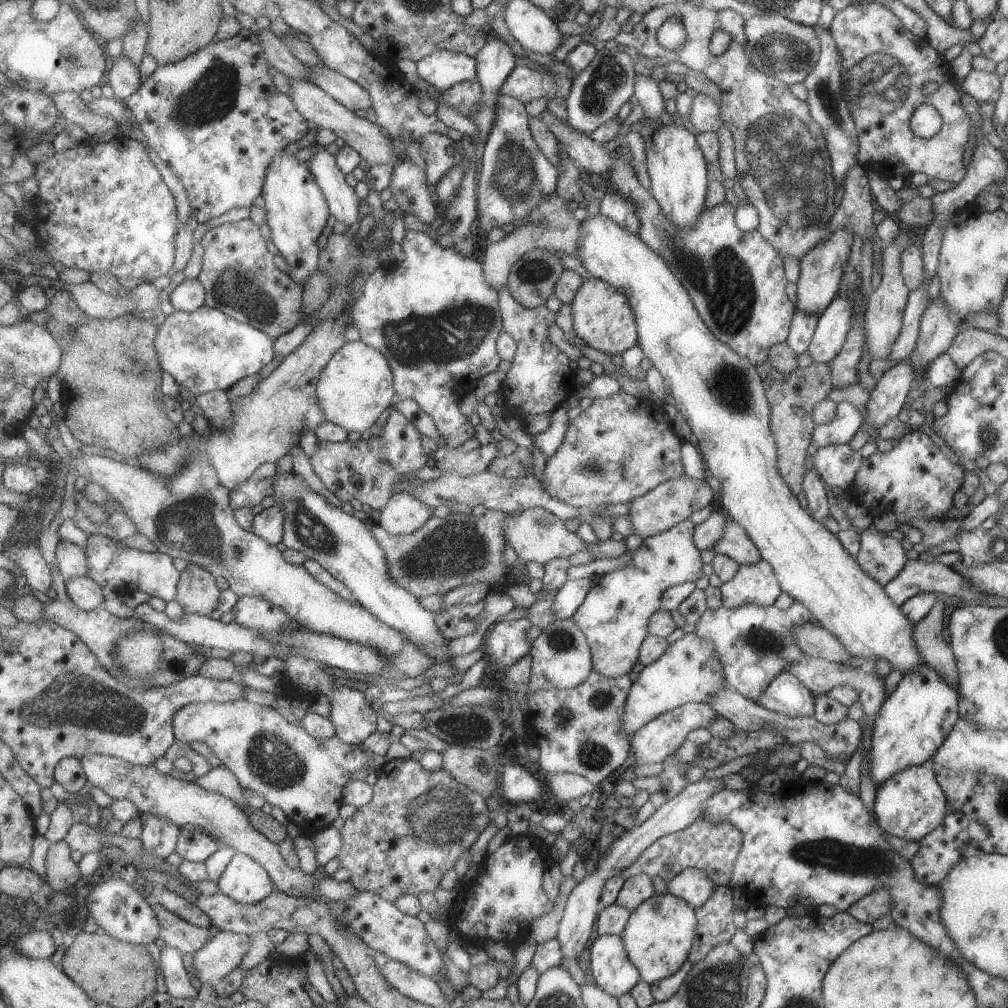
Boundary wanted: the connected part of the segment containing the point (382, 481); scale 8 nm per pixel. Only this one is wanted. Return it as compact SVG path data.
M392 409L386 425L379 435L367 440L342 443L319 441L317 452L310 461L315 472L324 480L329 492L332 492L342 502L359 500L380 512L392 499L395 484L423 470L433 456L423 448L423 434L417 426L407 420L399 410Z

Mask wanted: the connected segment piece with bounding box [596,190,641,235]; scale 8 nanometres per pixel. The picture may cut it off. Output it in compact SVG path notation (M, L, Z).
M610 190L606 192L608 193L605 193L599 200L597 214L614 221L615 224L625 229L625 232L637 235L641 222L630 202L625 200L619 193L611 193Z

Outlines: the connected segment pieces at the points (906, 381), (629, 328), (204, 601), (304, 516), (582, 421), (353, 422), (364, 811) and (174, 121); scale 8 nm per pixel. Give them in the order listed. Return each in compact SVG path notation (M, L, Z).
M903 359L896 362L876 380L866 404L868 414L866 423L870 427L879 430L882 424L897 416L907 399L913 372L914 368L908 360Z
M591 276L583 280L572 307L574 332L588 347L611 356L636 344L636 321L628 300L616 288Z
M188 563L178 584L176 601L184 613L197 613L211 616L221 598L222 590L215 582L216 576L206 568Z
M293 467L290 471L277 472L274 478L275 505L277 505L284 516L284 544L289 549L295 549L306 554L309 559L316 560L321 564L330 576L344 582L354 593L356 600L365 608L368 608L379 620L385 621L388 625L404 632L416 645L425 649L436 660L444 661L449 654L448 641L444 639L436 618L432 612L427 612L418 598L390 577L388 560L384 548L380 545L378 538L367 528L365 520L359 520L355 516L346 514L340 507L334 506L325 499L321 493L315 492L306 478L297 472Z
M619 391L617 394L592 399L592 403L572 420L561 446L547 459L542 483L553 497L581 510L618 502L630 503L658 484L684 476L680 459L682 443L679 436L673 433L672 423L661 405L649 398L639 398Z
M365 341L348 342L329 361L318 386L320 405L332 423L349 432L365 432L377 424L377 418L393 404L396 385L389 359Z
M413 758L391 759L378 772L374 797L369 804L356 809L340 829L343 846L337 859L341 867L352 872L351 882L360 891L369 891L395 902L403 895L433 892L441 887L445 873L457 864L463 850L471 848L475 840L489 826L489 808L485 797L461 784L444 768L429 772Z
M243 29L236 37L209 43L204 49L184 58L182 61L173 64L158 65L152 75L147 78L144 85L125 101L131 111L132 122L135 126L139 126L139 130L145 138L147 146L156 150L160 154L160 157L165 162L168 162L173 167L173 170L182 178L193 207L192 216L199 222L208 222L207 220L211 220L215 216L221 216L221 214L229 212L231 208L253 206L255 198L263 196L264 184L268 180L268 172L272 163L279 155L283 155L285 148L289 144L299 142L301 138L307 136L310 122L304 117L296 102L287 93L281 93L275 88L275 82L273 82L274 72L274 66L266 53L264 38L261 36L261 33L258 33L257 29Z

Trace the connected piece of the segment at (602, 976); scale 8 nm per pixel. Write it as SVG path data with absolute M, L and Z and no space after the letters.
M597 935L591 942L589 960L595 984L609 996L628 993L639 982L640 972L628 959L620 935Z

